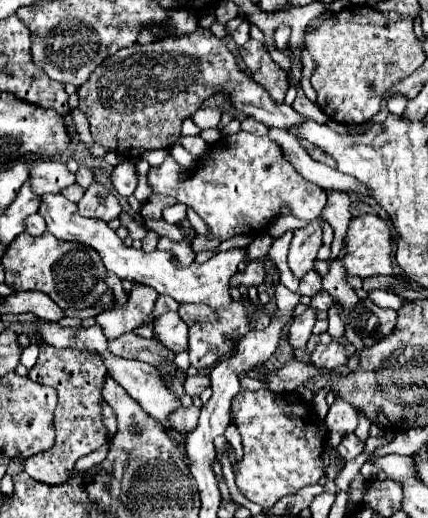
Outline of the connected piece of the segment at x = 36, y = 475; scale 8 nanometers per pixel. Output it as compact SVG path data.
M40 343L38 363L34 365L34 369L30 369L28 377L58 391L58 405L54 411L56 441L46 453L38 453L24 461L24 471L32 479L50 485L64 483L68 481L74 463L80 457L108 443L108 429L102 421L102 385L106 381L106 375L108 371L102 365L102 359L88 351L54 349L46 343Z

